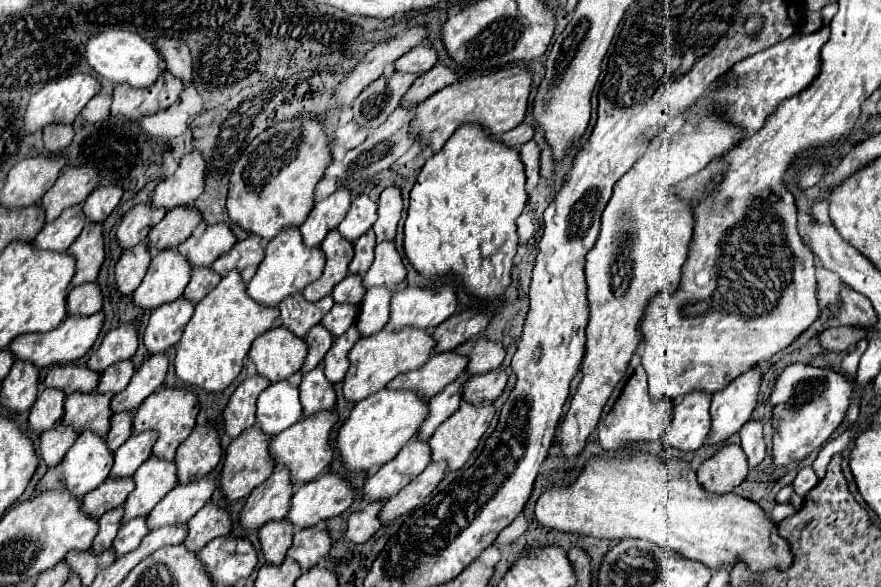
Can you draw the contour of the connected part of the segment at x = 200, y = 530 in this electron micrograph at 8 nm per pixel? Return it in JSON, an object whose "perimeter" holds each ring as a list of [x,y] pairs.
{"perimeter":[[[207,503],[201,511],[197,511],[187,521],[187,537],[183,545],[191,553],[199,553],[211,539],[229,535],[231,531],[231,517],[225,509]]]}

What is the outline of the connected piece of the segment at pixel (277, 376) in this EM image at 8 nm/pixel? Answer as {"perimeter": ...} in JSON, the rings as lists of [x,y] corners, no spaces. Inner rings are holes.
{"perimeter":[[[275,327],[253,341],[249,359],[255,363],[257,373],[271,383],[283,381],[297,373],[305,361],[307,345],[285,327]]]}

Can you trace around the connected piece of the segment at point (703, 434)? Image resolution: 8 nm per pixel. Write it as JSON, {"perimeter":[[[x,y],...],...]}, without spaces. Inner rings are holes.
{"perimeter":[[[693,391],[679,399],[673,409],[673,423],[663,443],[683,451],[699,449],[709,437],[709,399],[703,391]]]}

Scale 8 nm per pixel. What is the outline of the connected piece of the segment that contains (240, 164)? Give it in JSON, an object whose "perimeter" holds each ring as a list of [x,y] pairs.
{"perimeter":[[[291,119],[283,121],[275,127],[269,127],[261,135],[257,135],[249,147],[241,153],[231,179],[229,179],[229,197],[227,197],[227,211],[229,219],[239,225],[249,235],[263,237],[265,241],[271,241],[277,237],[279,231],[285,227],[299,227],[309,211],[313,209],[313,189],[317,181],[323,177],[325,167],[329,165],[329,149],[327,149],[327,137],[323,133],[323,127],[315,119]]]}

